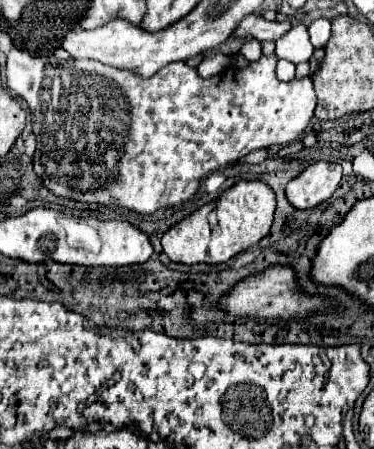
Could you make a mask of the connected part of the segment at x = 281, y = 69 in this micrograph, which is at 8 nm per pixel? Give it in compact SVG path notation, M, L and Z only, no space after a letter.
M279 59L276 65L276 75L279 81L291 81L291 79L295 78L295 64Z

